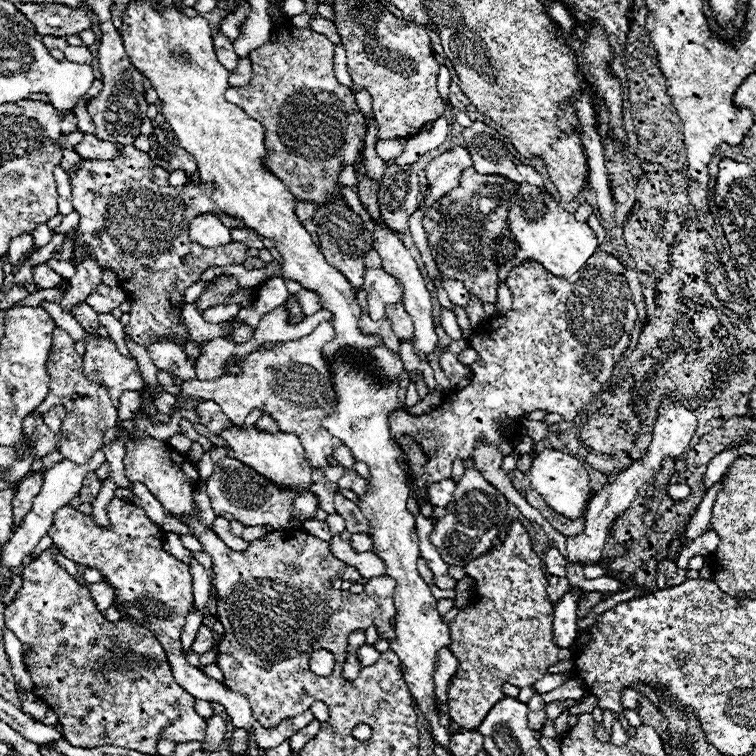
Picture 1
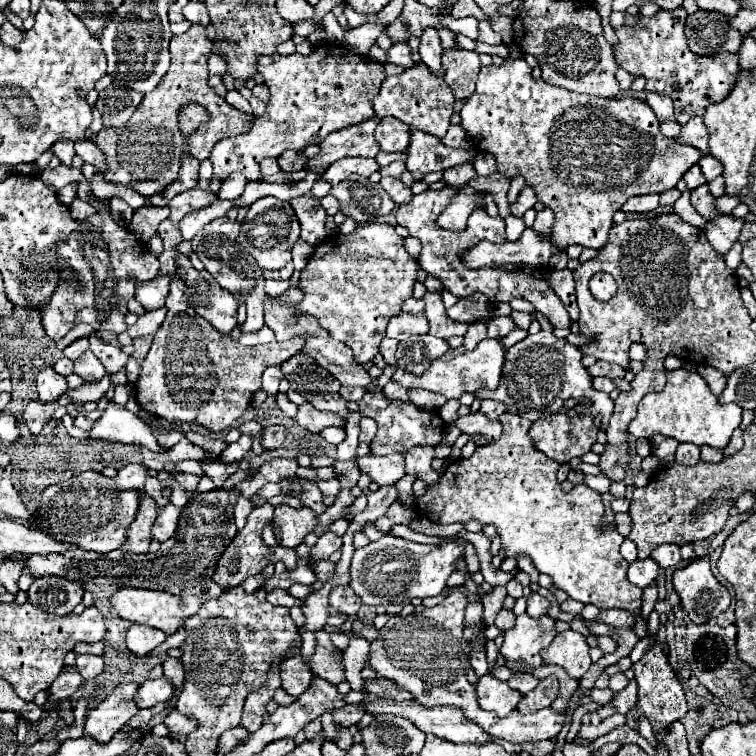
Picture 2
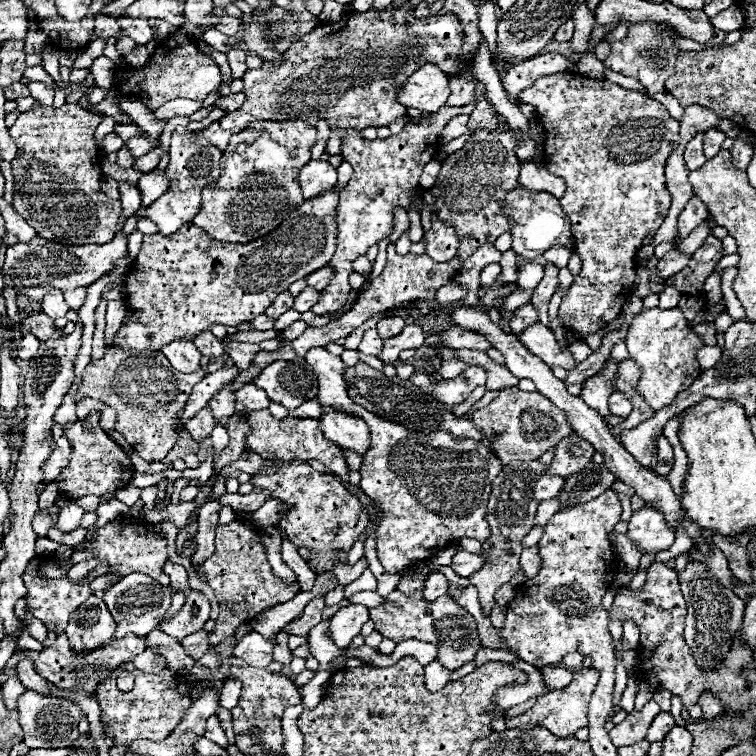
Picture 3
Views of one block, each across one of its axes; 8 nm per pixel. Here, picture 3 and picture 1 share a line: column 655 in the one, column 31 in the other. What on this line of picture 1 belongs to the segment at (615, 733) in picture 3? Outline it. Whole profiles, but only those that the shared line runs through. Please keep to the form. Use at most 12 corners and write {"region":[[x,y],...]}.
{"region":[[21,688],[16,690],[22,711],[36,722],[44,722],[48,708],[44,702],[26,700]]}

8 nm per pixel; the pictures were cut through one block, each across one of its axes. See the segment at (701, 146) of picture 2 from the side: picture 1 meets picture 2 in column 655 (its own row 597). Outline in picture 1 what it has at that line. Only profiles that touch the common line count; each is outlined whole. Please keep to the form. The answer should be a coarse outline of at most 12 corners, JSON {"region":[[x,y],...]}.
{"region":[[56,564],[6,626],[74,746],[154,754],[206,720],[160,642]]}

